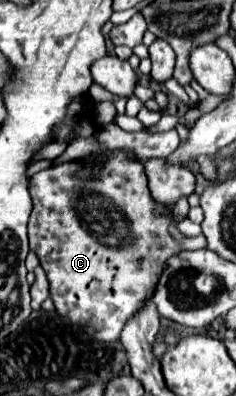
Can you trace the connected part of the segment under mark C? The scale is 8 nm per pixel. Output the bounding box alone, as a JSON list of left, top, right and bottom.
[28,158,182,340]

